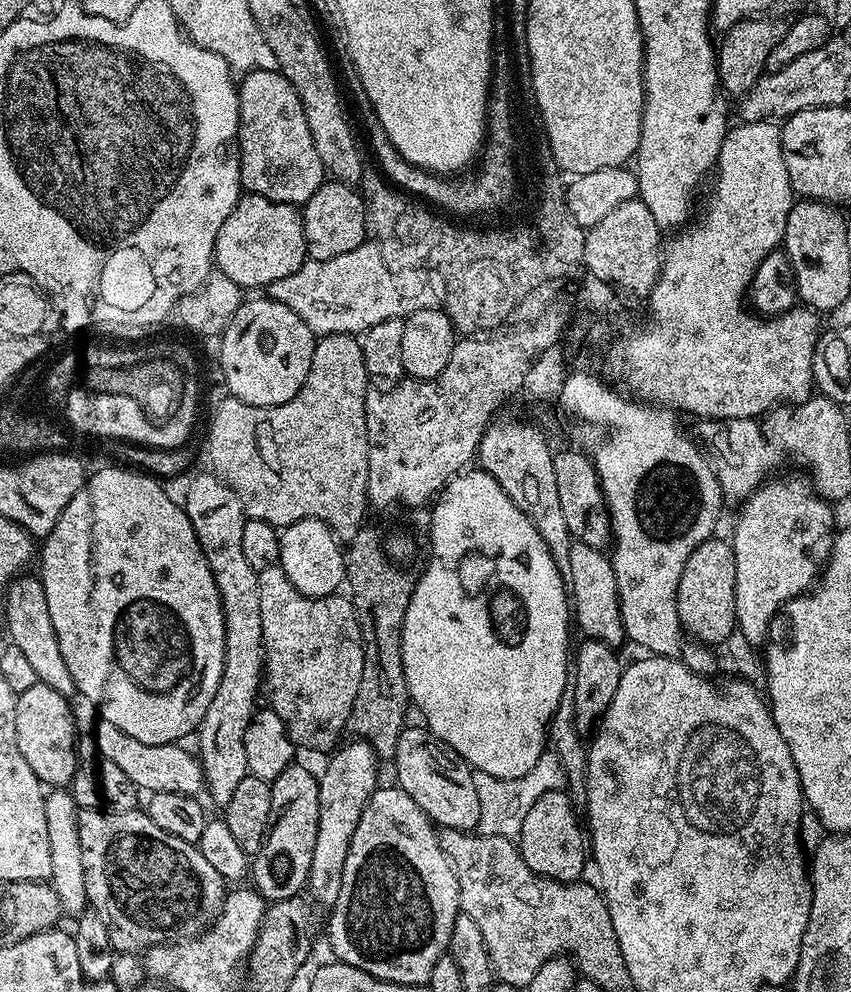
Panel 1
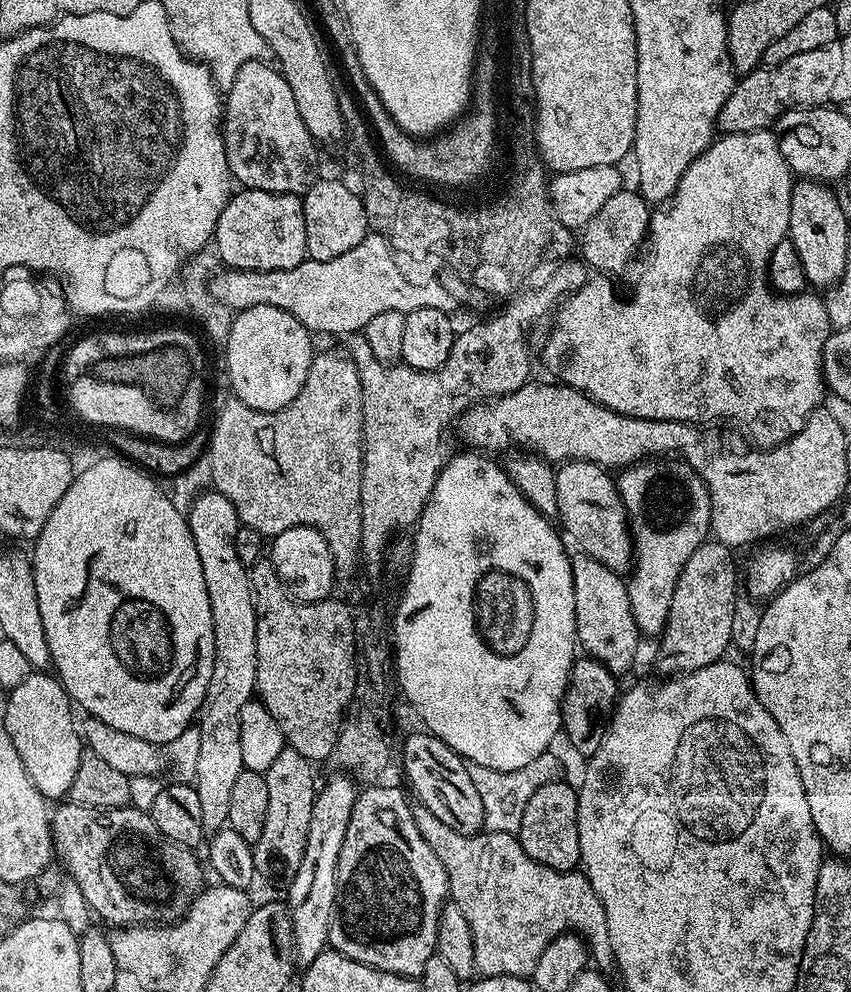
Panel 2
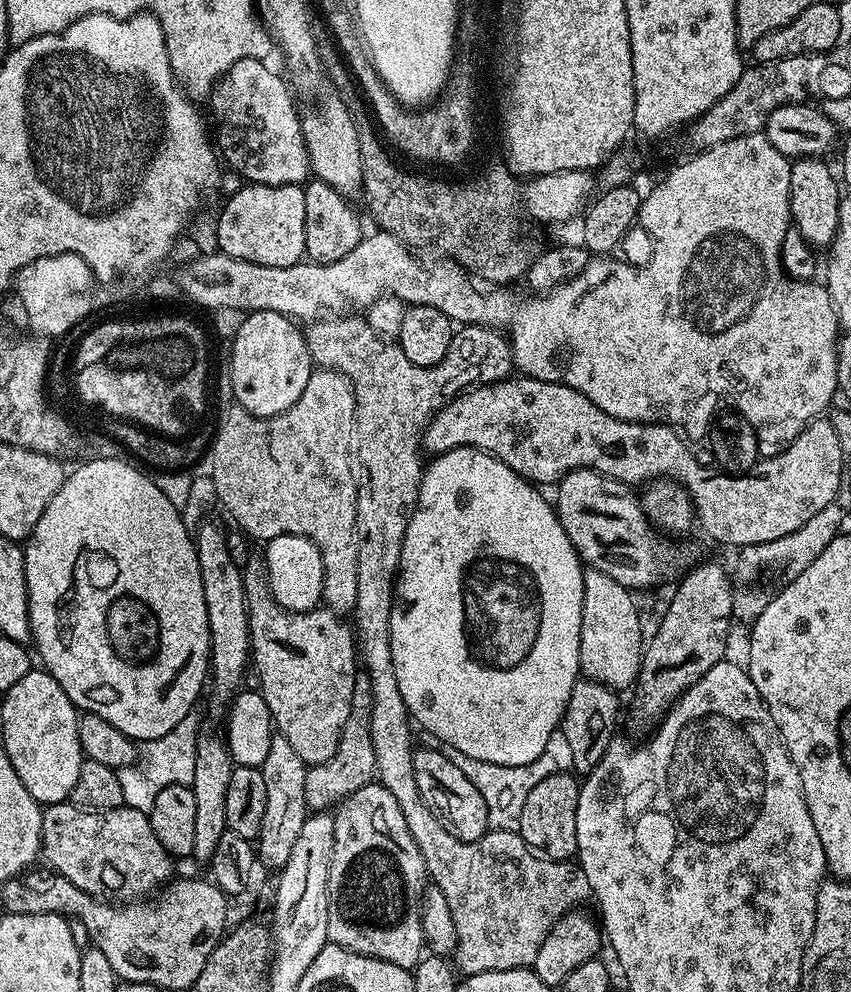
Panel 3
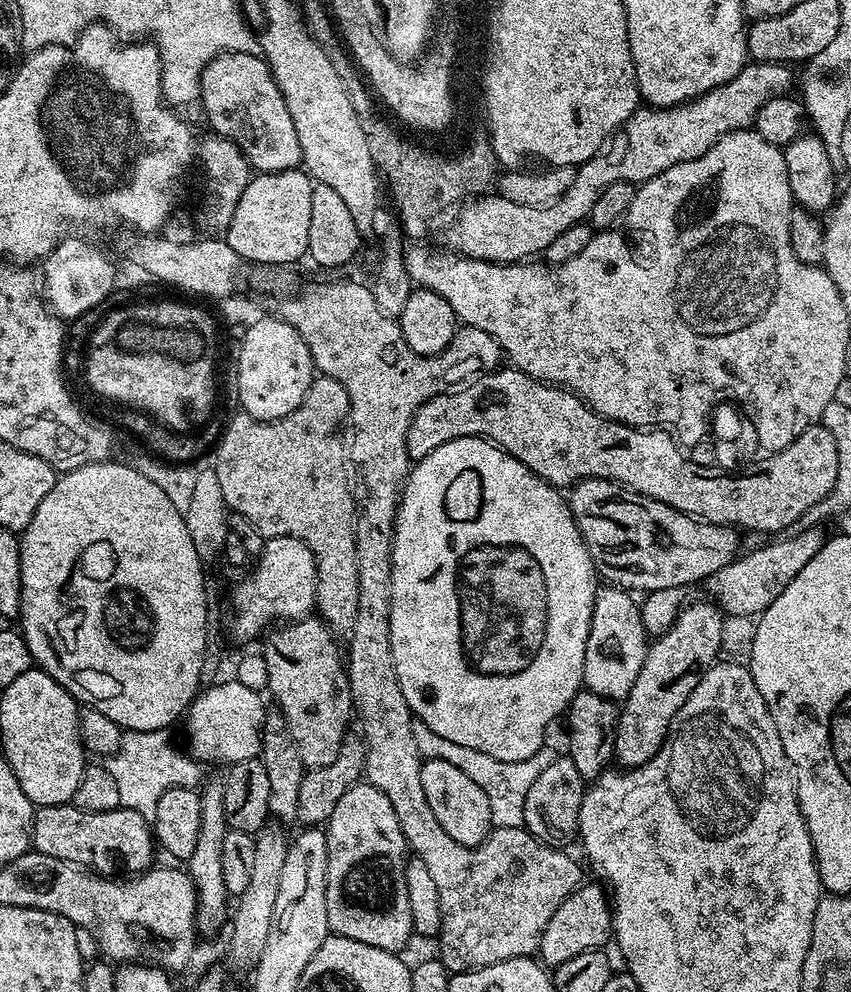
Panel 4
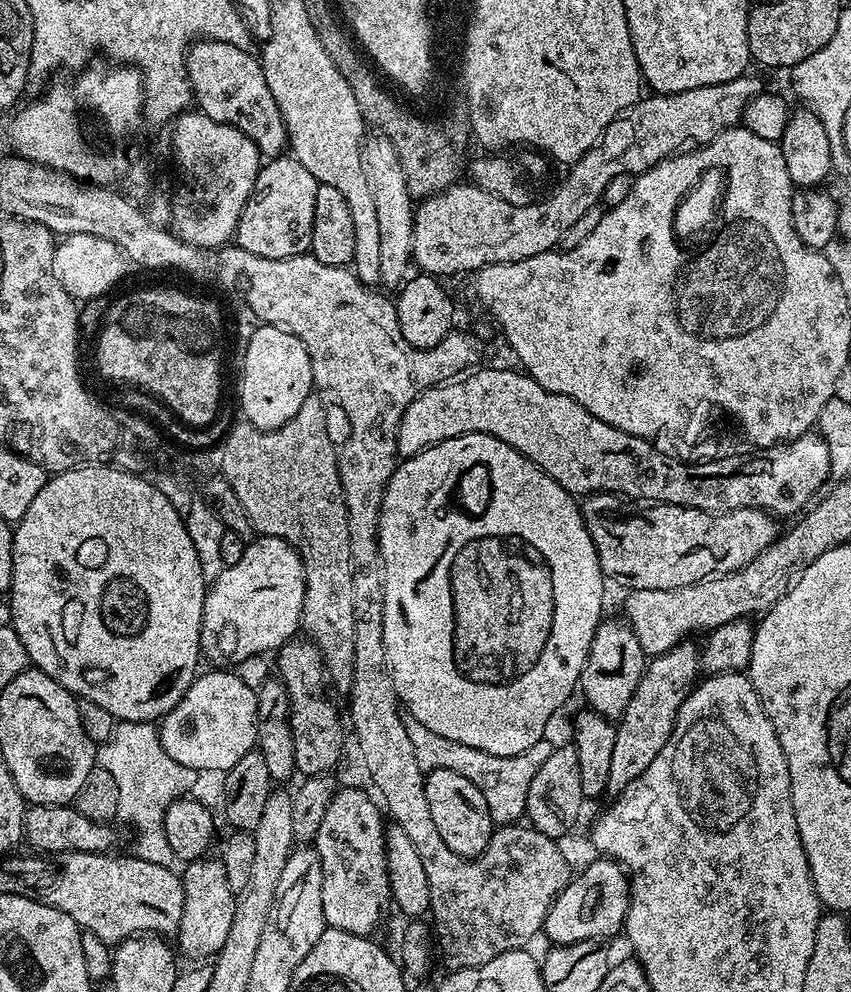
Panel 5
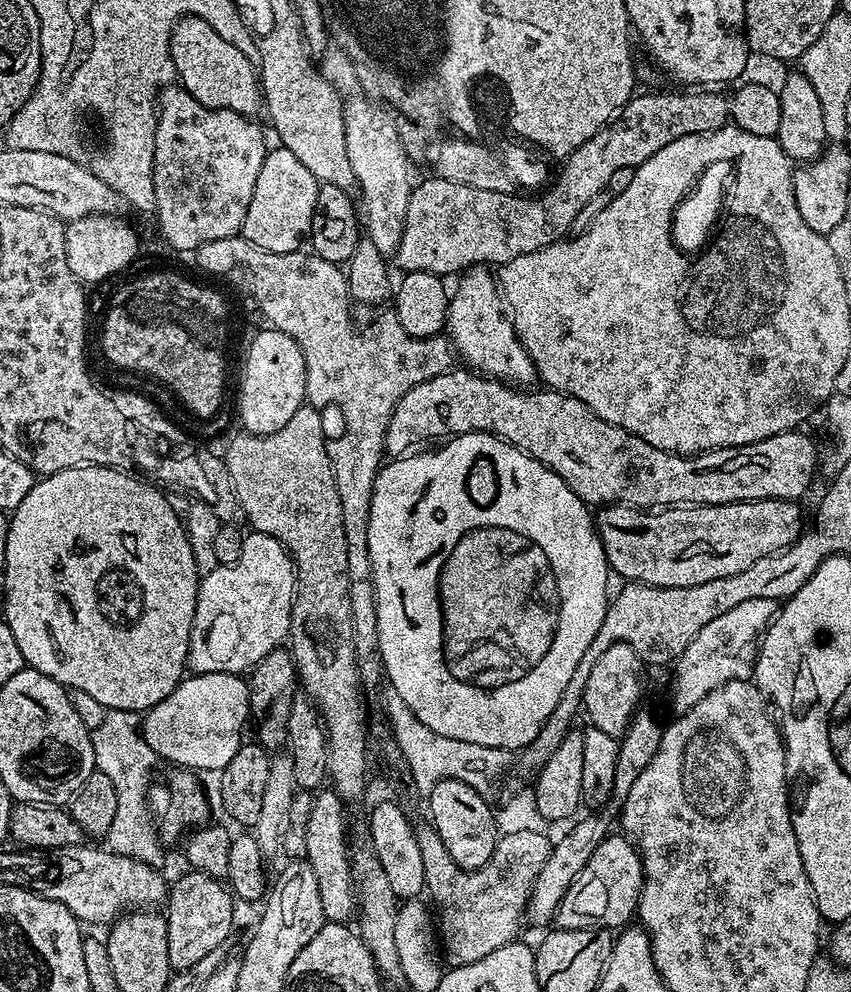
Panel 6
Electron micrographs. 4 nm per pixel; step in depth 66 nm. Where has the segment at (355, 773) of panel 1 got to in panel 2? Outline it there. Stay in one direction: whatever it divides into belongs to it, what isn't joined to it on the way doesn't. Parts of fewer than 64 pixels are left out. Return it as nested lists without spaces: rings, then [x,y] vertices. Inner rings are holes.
[[[332,774],[328,781],[323,781],[322,787],[317,791],[316,801],[314,802],[314,810],[310,813],[310,831],[306,834],[306,854],[302,854],[302,866],[298,866],[298,874],[294,874],[292,883],[287,885],[286,892],[286,903],[289,912],[292,914],[292,938],[294,941],[294,956],[297,961],[301,960],[301,965],[308,965],[310,962],[314,962],[314,958],[318,958],[320,952],[325,951],[326,945],[328,944],[328,931],[332,925],[332,917],[334,915],[334,909],[336,907],[336,871],[338,870],[338,854],[342,850],[342,838],[346,838],[346,825],[350,822],[350,810],[354,810],[354,802],[358,795],[358,784],[353,777],[347,774]]]

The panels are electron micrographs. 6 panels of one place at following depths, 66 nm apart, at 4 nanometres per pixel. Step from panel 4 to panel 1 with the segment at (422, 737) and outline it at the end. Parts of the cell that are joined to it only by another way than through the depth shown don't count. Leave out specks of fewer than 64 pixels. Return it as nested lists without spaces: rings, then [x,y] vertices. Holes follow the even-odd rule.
[[[551,750],[544,751],[538,758],[534,770],[530,770],[522,778],[494,778],[485,772],[473,771],[474,790],[478,790],[478,806],[480,817],[476,823],[479,835],[519,837],[522,822],[526,822],[526,814],[530,814],[530,806],[542,798],[547,792],[559,792],[565,787],[564,767],[558,754]]]

